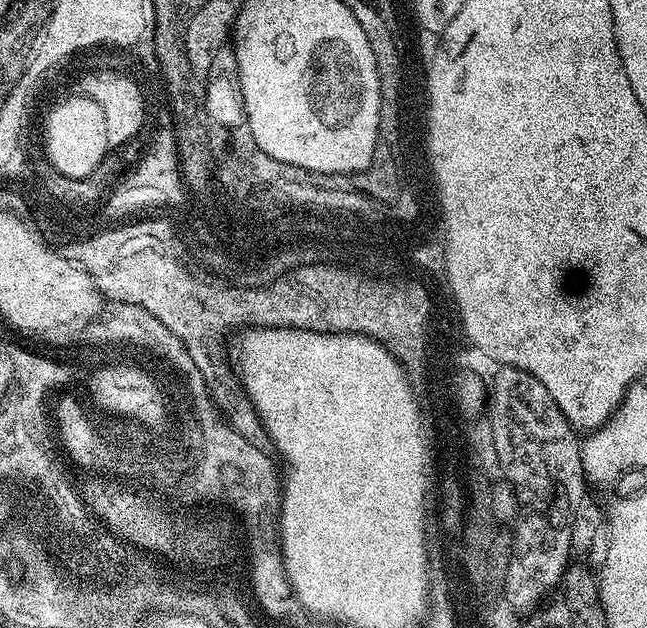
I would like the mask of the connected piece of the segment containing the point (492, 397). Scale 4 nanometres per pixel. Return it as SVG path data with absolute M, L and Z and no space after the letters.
M538 378L532 379L530 392L520 390L520 388L510 388L510 382L498 382L493 393L487 393L486 398L492 402L492 419L490 425L490 437L496 442L496 447L503 457L504 467L508 470L508 475L519 487L519 496L522 505L534 508L536 502L540 502L544 496L548 496L548 506L558 504L560 500L560 490L572 492L572 488L581 486L580 463L576 456L576 446L572 440L572 433L569 429L573 425L567 416L562 414L558 402L554 402L552 392L546 390Z

